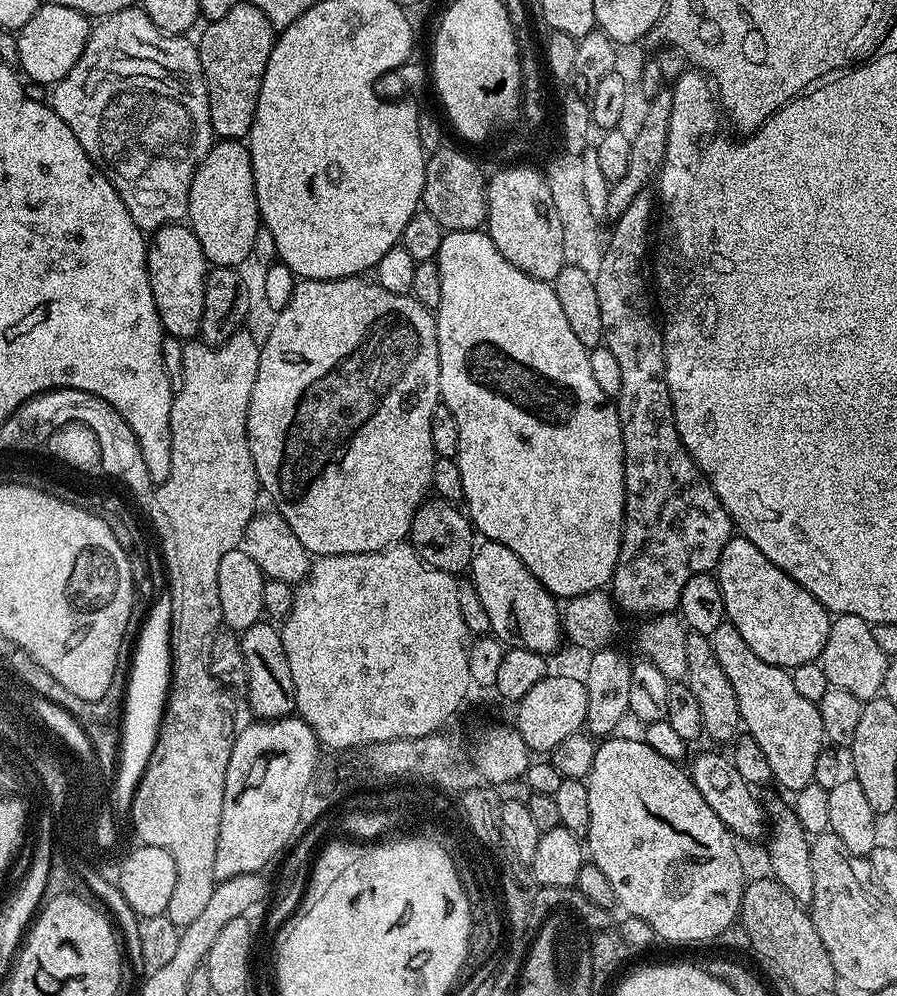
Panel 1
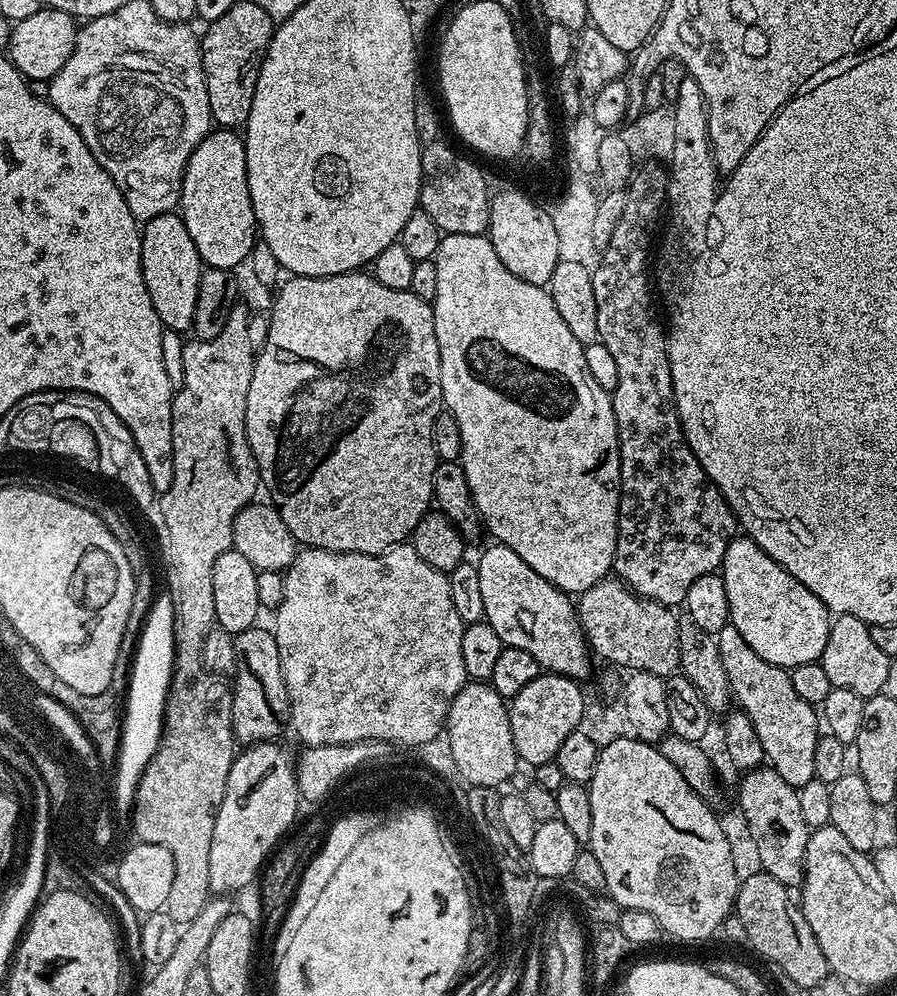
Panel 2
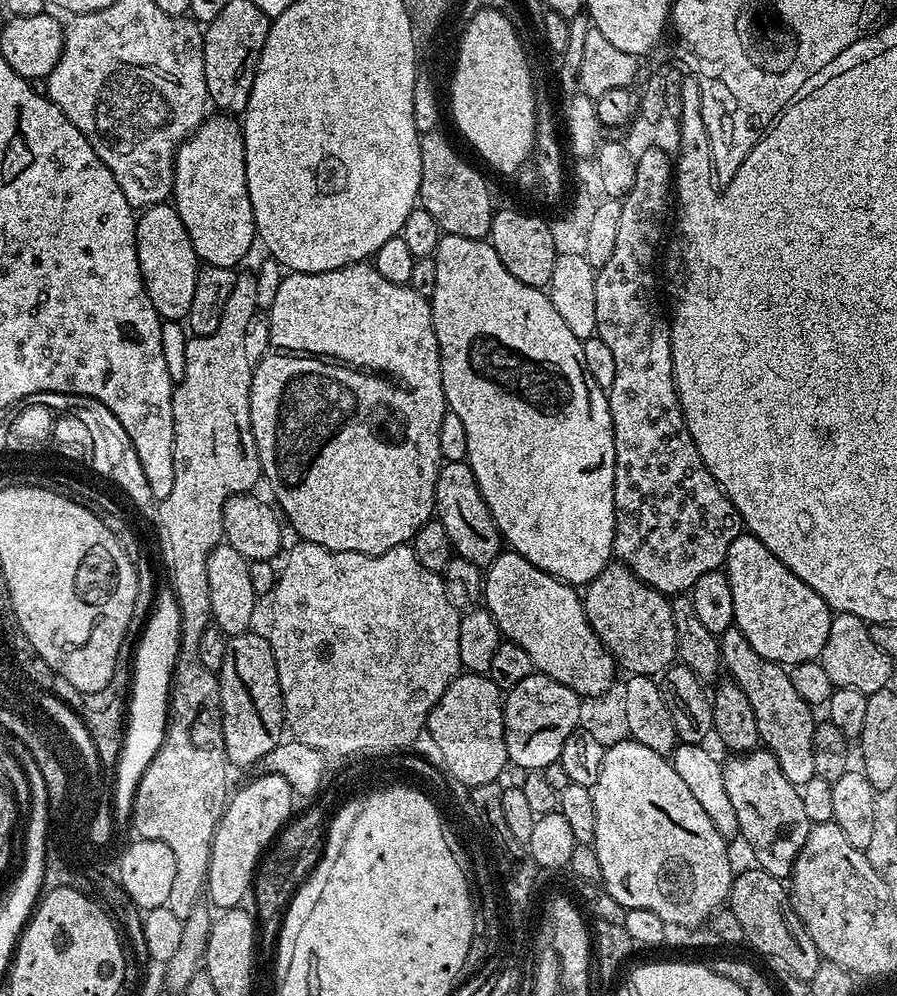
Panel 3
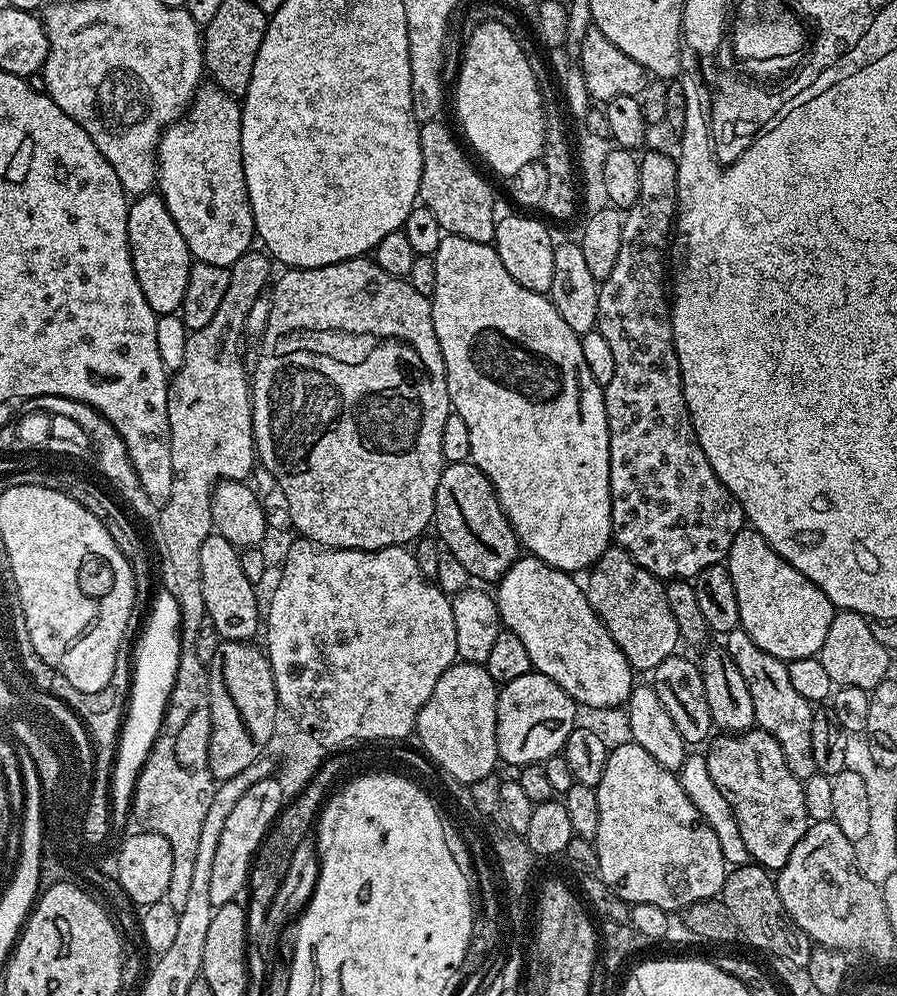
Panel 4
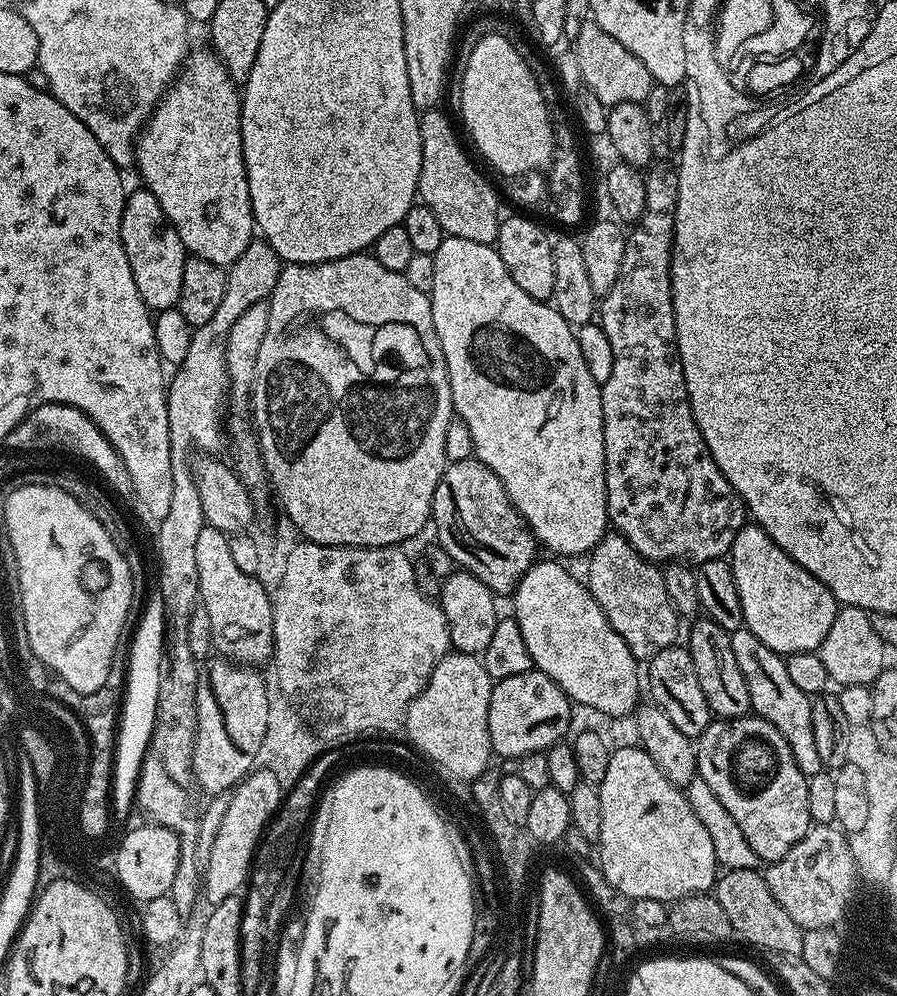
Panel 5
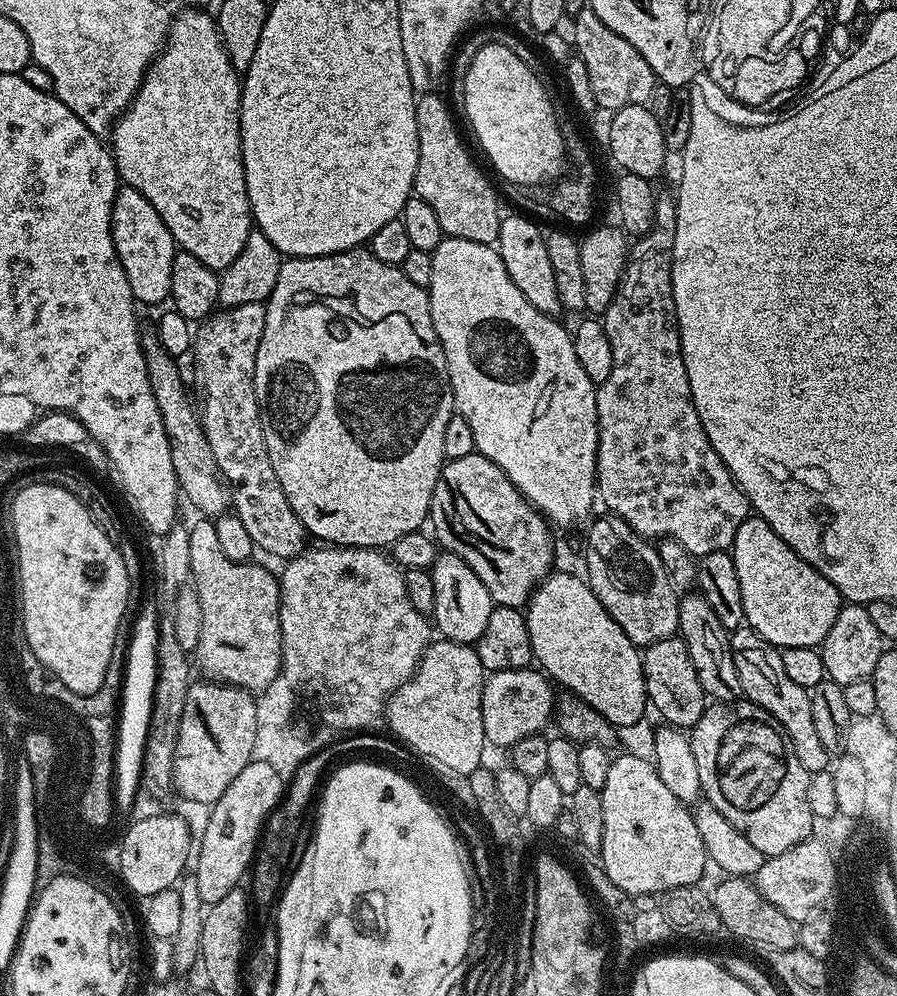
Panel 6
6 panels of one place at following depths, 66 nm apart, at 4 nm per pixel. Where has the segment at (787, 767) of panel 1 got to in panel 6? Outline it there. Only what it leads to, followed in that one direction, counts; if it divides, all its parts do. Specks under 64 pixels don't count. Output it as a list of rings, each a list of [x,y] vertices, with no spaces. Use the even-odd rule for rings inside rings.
[[[741,626],[731,633],[732,657],[738,670],[738,682],[742,682],[744,696],[751,703],[758,705],[766,714],[770,714],[782,726],[782,730],[790,738],[794,746],[794,754],[798,754],[798,762],[809,774],[822,772],[829,767],[830,755],[818,738],[814,726],[813,711],[809,689],[796,685],[782,667],[780,649],[775,644],[766,642],[758,633],[747,626]]]

